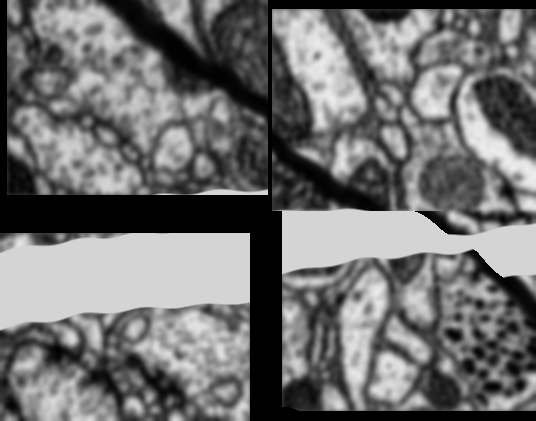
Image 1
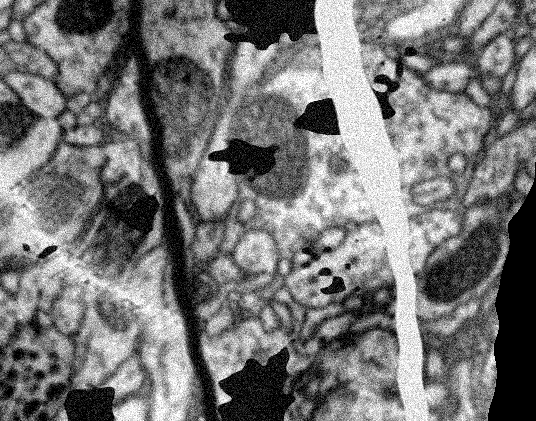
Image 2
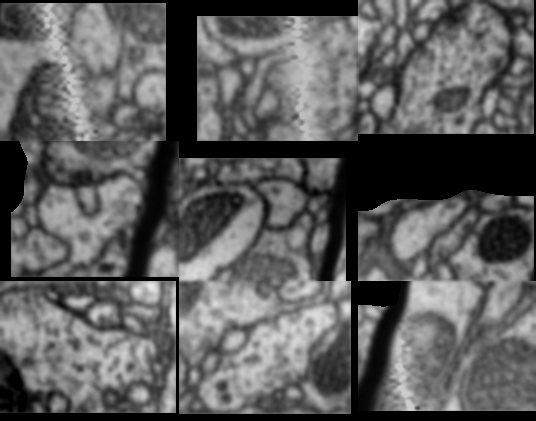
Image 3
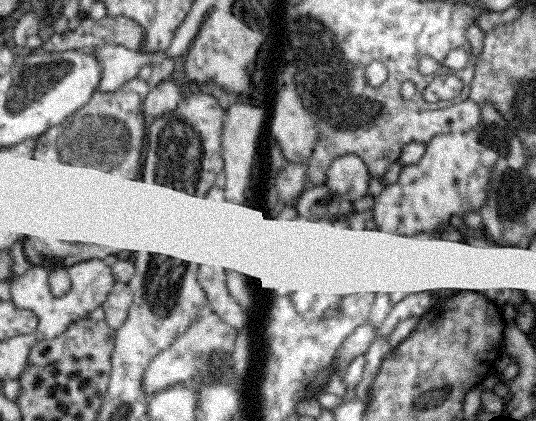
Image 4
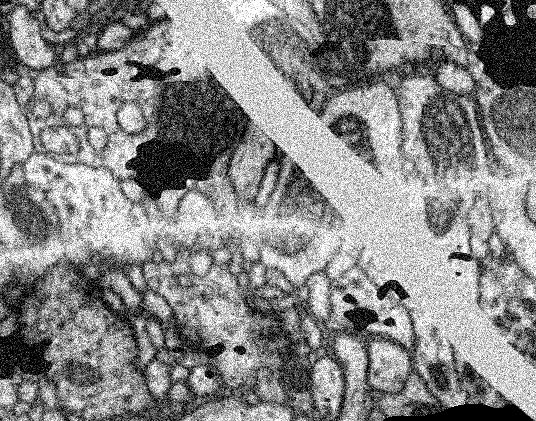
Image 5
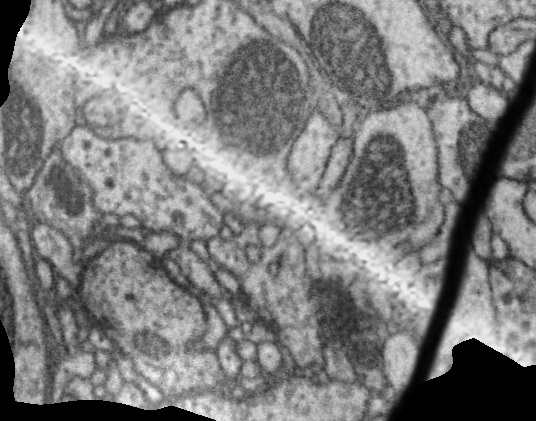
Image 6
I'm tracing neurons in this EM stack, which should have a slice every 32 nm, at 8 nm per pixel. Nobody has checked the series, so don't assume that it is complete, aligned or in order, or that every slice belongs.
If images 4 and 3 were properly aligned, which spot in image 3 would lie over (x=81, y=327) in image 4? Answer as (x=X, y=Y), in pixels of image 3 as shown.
(x=118, y=253)

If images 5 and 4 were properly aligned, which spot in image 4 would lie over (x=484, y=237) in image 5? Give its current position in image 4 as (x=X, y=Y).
(x=111, y=313)

